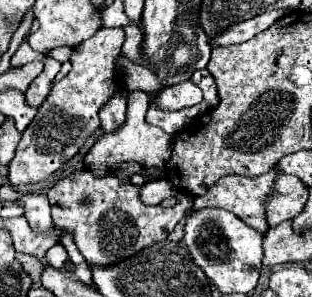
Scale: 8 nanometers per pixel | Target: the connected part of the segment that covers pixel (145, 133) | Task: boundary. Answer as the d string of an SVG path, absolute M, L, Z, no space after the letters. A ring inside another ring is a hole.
M140 90L130 92L124 124L114 132L104 132L102 136L98 136L98 140L92 144L92 148L84 156L86 168L92 168L92 172L104 172L104 168L120 168L120 164L126 160L138 162L142 166L164 166L170 160L172 136L168 136L162 128L146 124L144 120L146 110L148 110L146 92L140 92Z

